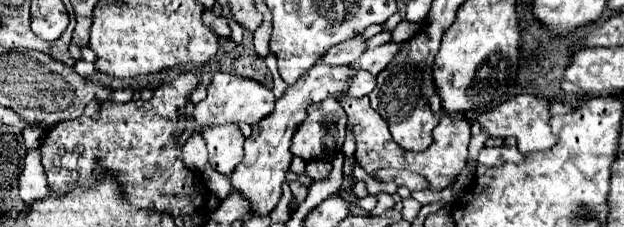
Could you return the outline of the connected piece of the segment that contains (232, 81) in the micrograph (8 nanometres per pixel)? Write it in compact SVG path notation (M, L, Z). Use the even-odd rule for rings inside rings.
M216 72L212 76L212 82L208 86L208 98L202 100L200 104L194 106L192 112L192 120L196 122L196 132L202 132L208 126L216 126L216 124L256 124L262 118L266 118L268 114L272 114L274 110L274 94L260 82L256 80L246 80L246 78L238 78L232 74L224 74L224 72Z

